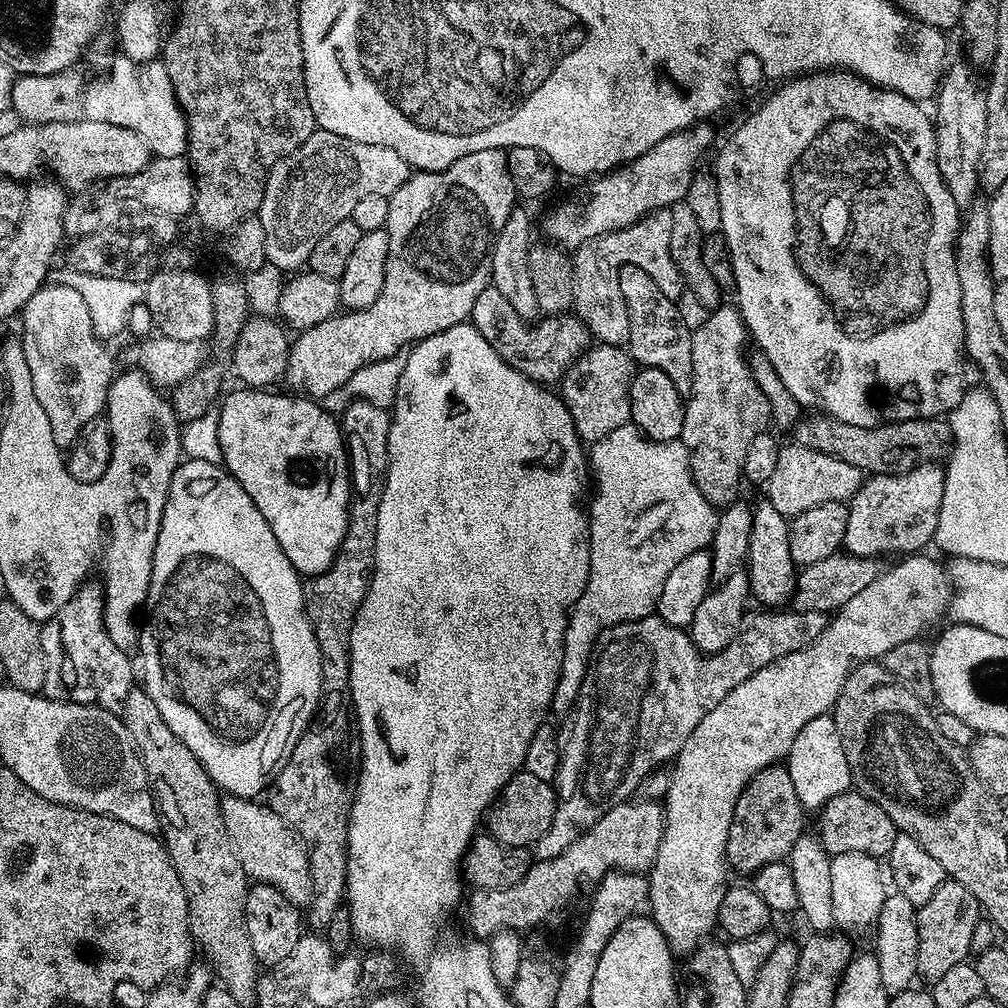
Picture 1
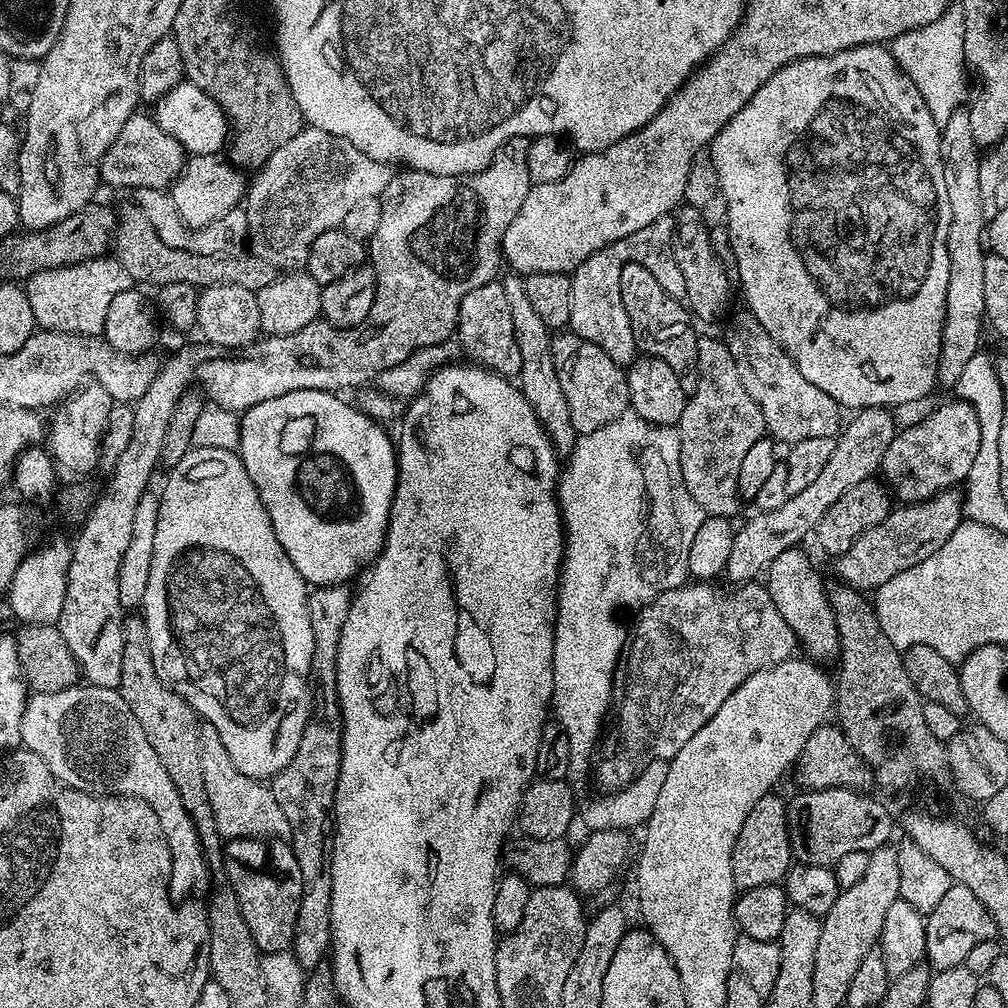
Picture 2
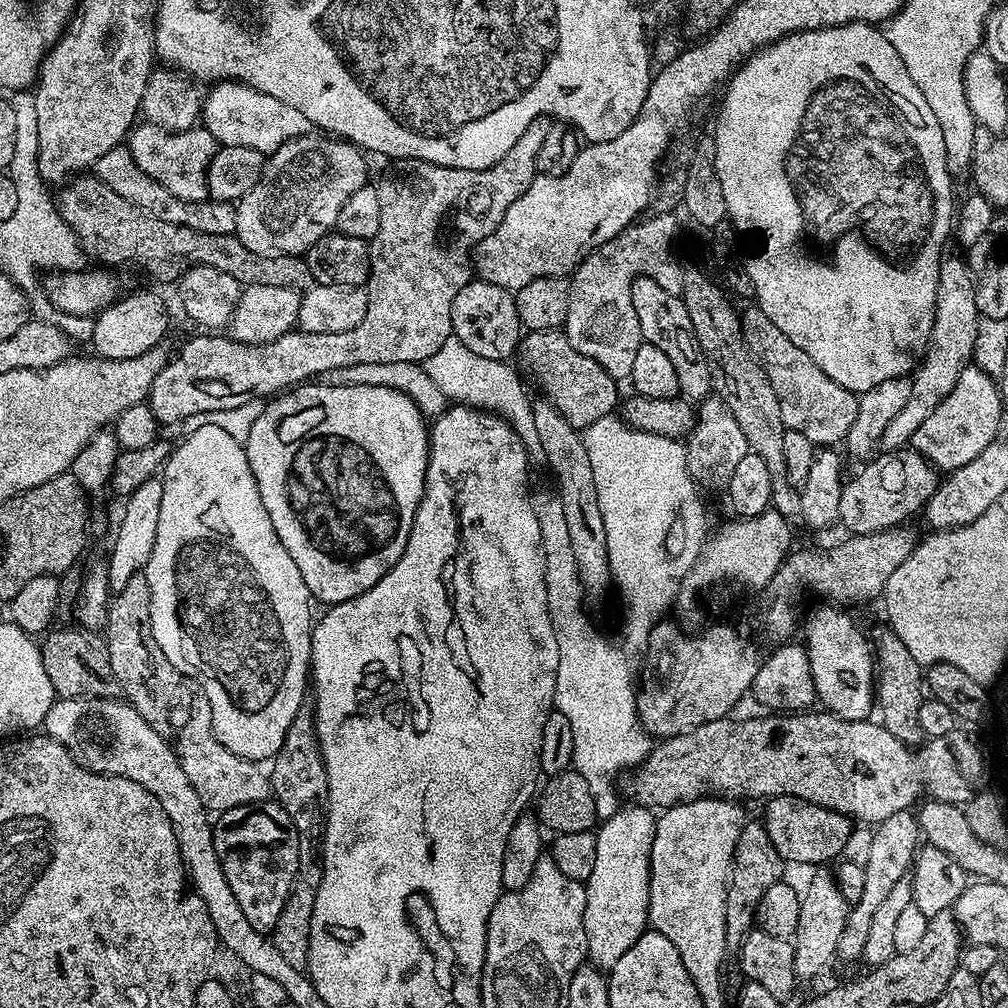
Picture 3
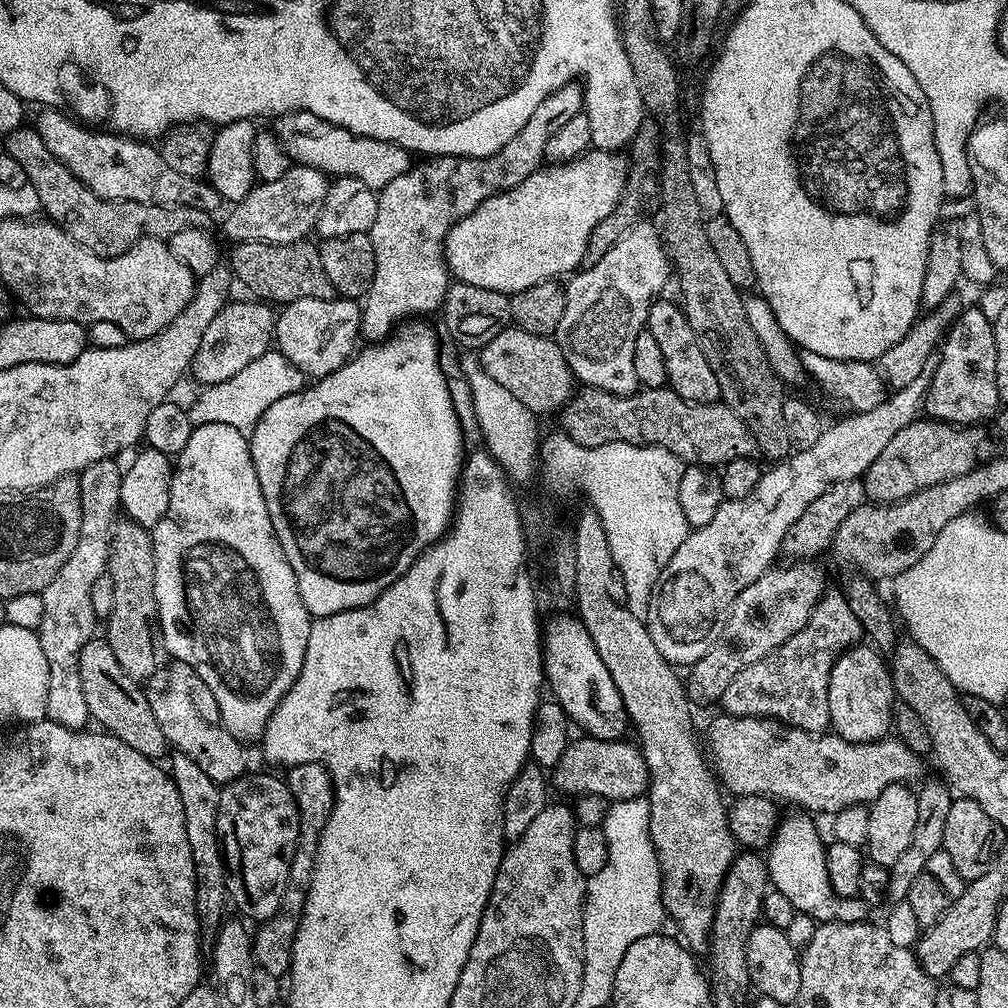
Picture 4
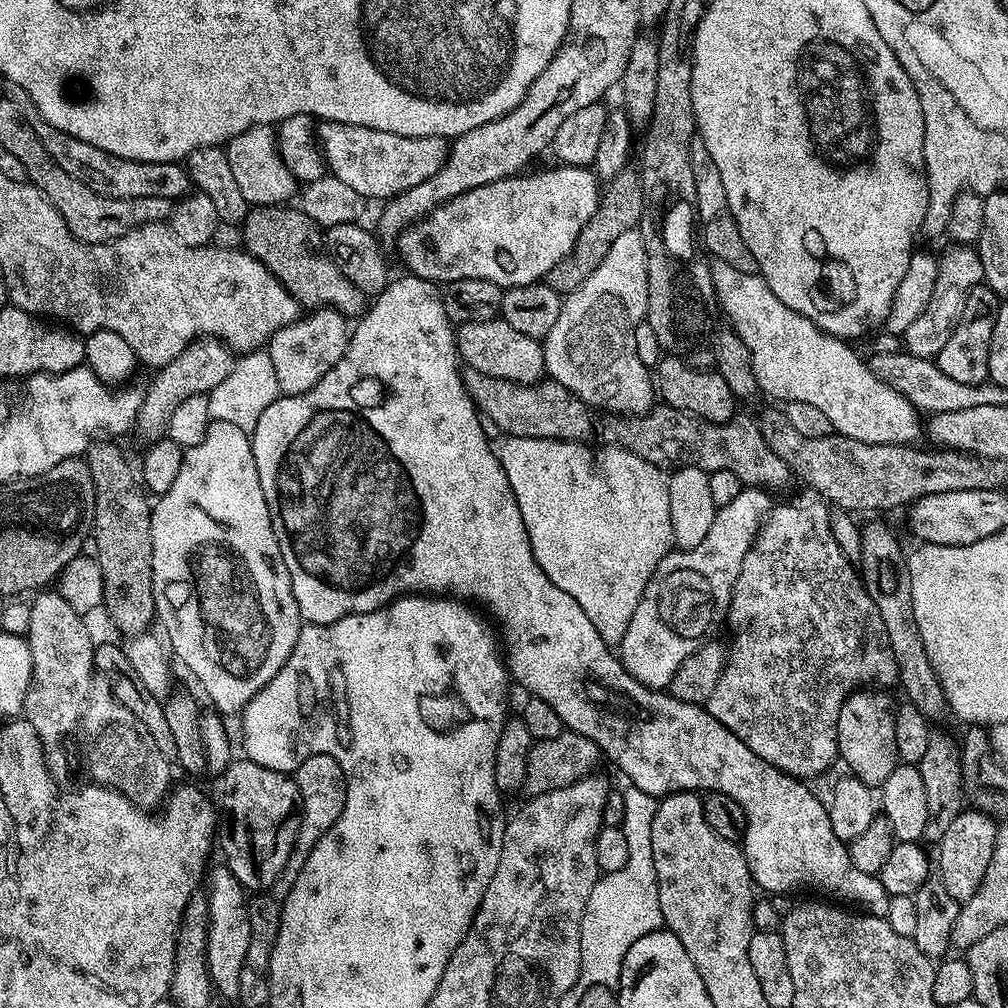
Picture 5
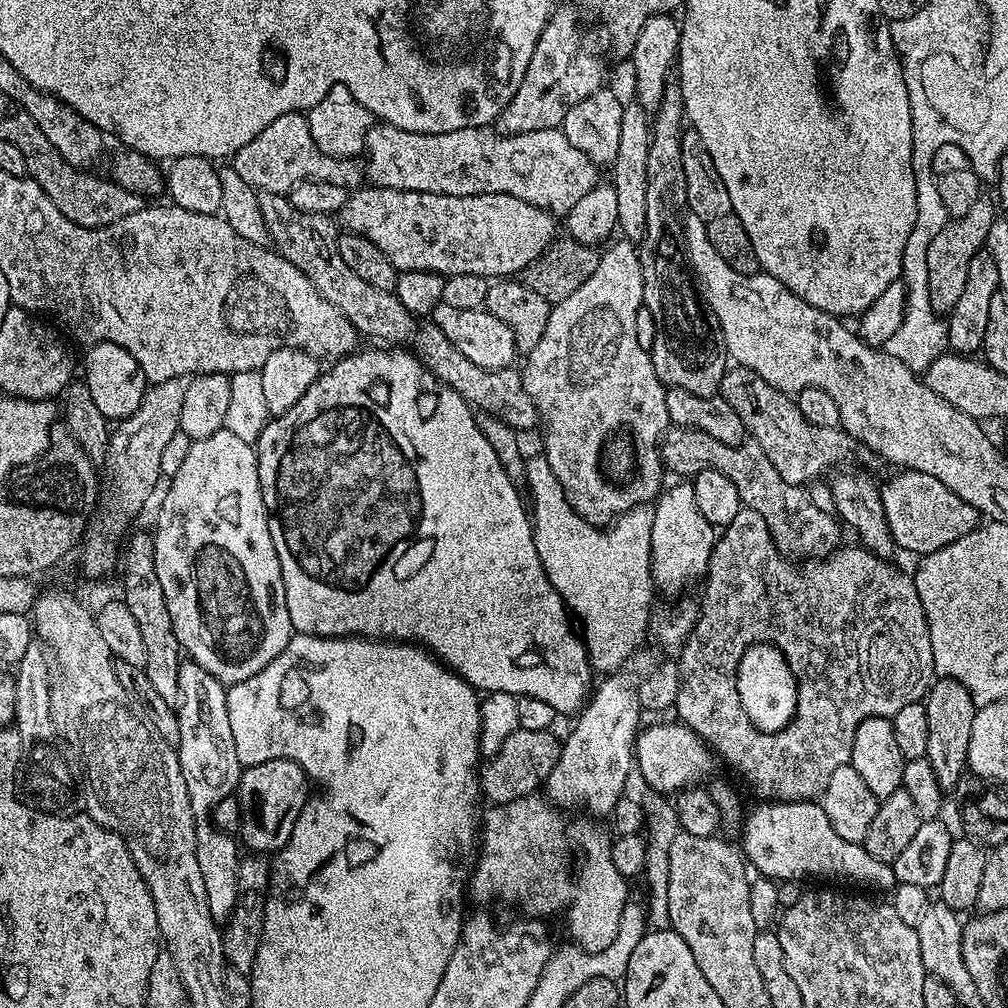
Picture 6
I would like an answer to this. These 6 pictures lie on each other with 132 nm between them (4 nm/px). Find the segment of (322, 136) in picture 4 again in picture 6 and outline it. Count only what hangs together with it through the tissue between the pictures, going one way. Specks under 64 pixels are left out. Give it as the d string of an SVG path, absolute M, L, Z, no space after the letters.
M373 123L364 136L362 151L365 157L368 155L367 179L378 188L447 196L510 194L553 214L571 213L578 198L594 190L598 166L574 150L560 128L511 134L488 131L492 130L481 126L442 134L422 134L392 124Z

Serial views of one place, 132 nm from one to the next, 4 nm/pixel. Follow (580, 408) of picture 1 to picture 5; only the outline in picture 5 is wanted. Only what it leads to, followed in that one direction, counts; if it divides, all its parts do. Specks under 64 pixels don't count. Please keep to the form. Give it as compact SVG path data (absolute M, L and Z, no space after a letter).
M503 318L461 324L454 335L459 359L490 378L506 378L515 384L539 384L545 375L543 343L514 330Z

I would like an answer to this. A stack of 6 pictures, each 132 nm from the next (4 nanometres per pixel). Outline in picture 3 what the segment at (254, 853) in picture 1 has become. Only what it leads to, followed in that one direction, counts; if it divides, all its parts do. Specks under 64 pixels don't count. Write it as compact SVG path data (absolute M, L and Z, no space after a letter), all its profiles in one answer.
M199 702L192 708L192 713L184 720L180 733L174 739L176 756L180 760L182 770L186 770L186 778L190 778L190 786L198 790L198 798L202 798L204 807L209 813L219 814L234 806L243 804L258 804L273 795L270 776L264 772L255 760L243 760L238 754L230 754L212 729L210 706Z

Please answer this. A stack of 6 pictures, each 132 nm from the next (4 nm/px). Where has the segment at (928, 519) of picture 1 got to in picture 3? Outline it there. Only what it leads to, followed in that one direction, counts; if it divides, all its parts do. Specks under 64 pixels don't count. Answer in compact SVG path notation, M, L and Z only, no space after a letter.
M967 366L958 374L954 390L942 398L930 418L914 430L910 447L931 462L933 468L947 474L958 466L966 466L975 455L986 450L998 438L1002 401L997 381L977 366Z

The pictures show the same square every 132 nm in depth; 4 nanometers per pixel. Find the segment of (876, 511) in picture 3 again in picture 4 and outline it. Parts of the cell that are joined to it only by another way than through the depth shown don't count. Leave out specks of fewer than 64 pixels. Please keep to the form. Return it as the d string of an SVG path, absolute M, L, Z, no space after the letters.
M917 418L910 426L902 426L890 443L882 449L882 454L874 458L874 462L865 470L862 477L864 492L873 504L893 504L899 500L910 498L918 490L934 486L938 482L946 482L955 476L966 474L977 464L989 459L992 444L988 441L988 432L984 426L957 426L931 418Z

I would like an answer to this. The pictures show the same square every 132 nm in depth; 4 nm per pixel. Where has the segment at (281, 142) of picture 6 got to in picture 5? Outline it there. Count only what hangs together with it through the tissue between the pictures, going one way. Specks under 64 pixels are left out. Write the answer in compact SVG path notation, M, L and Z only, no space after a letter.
M255 124L250 130L238 134L228 141L226 151L234 182L238 182L238 190L242 190L242 198L246 198L249 206L280 206L291 201L288 199L292 195L292 199L297 195L296 175L289 170L286 162L282 162L275 131L269 125Z

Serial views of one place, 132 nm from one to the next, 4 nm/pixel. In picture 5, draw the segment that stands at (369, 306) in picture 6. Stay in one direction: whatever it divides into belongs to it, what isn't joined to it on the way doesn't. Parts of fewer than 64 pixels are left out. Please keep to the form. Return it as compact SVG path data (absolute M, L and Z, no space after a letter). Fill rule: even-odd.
M260 206L251 213L252 232L244 236L243 247L265 264L282 282L296 303L309 309L333 308L345 318L359 317L366 308L366 297L330 257L322 243L322 229L296 206ZM465 367L462 375L477 409L486 417L487 423L489 420L494 427L501 428L505 437L591 441L592 431L596 428L593 409L557 380L544 378L539 384L515 384L506 378L490 378L470 367Z

